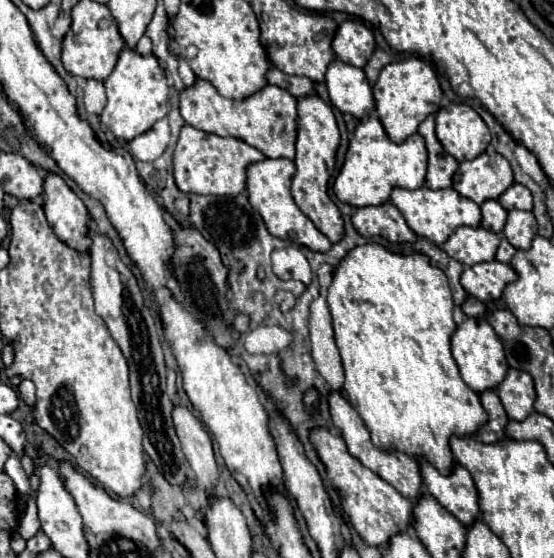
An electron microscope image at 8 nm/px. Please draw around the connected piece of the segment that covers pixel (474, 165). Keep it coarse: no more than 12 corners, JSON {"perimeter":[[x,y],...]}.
{"perimeter":[[508,159],[462,161],[454,189],[482,205],[514,183]]}

